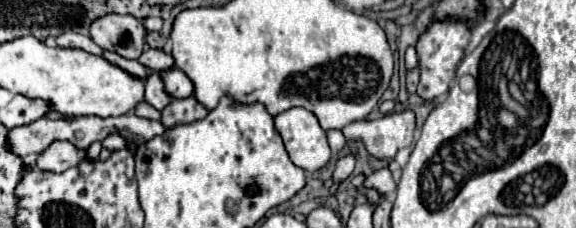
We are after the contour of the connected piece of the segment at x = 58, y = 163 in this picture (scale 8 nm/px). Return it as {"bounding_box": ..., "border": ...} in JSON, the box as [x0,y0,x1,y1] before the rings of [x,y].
{"bounding_box":[37,141,87,173],"border":[[[55,141],[41,153],[37,165],[43,171],[63,173],[67,167],[75,167],[85,159],[87,159],[87,149],[75,149],[75,145],[67,145],[67,141]]]}

